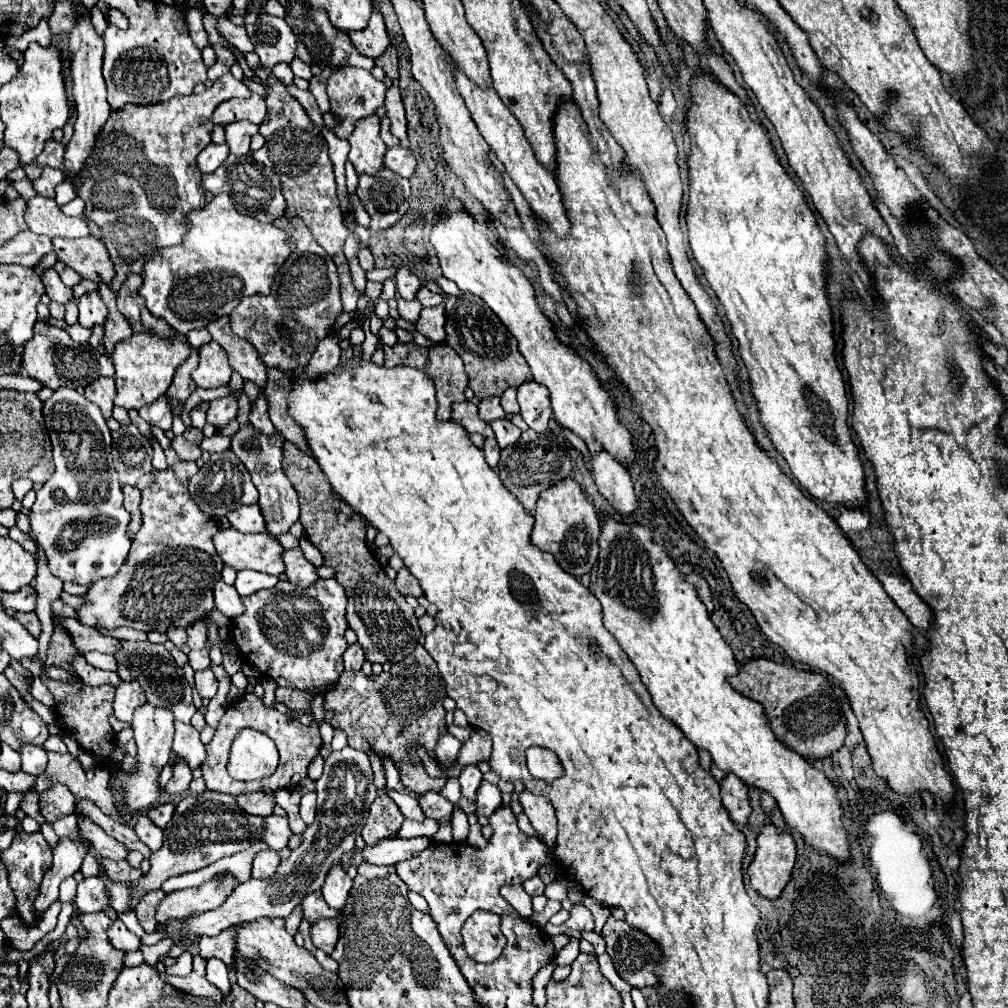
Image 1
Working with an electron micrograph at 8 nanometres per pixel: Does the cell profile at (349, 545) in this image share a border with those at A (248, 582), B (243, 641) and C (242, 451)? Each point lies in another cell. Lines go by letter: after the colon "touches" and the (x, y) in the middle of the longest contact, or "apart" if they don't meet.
A: apart
B: touches (346, 599)
C: touches (290, 481)

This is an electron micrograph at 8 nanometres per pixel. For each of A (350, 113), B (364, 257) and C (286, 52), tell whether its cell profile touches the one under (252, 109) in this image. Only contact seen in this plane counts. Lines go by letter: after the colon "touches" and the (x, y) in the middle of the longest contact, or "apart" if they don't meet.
A: apart
B: apart
C: apart

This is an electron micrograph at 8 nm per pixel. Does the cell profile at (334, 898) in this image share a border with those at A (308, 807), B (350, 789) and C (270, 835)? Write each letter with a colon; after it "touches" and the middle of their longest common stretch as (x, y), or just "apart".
A: apart
B: touches (328, 873)
C: apart

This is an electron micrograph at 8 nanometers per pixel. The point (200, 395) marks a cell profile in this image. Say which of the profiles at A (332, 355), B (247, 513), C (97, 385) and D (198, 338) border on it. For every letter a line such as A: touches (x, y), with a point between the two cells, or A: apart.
A: apart
B: apart
C: apart
D: apart

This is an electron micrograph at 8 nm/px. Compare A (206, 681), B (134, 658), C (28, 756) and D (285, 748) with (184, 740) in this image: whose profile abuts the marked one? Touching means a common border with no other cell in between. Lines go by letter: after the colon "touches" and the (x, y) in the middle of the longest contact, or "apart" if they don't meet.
A: apart
B: touches (182, 721)
C: apart
D: touches (205, 757)

